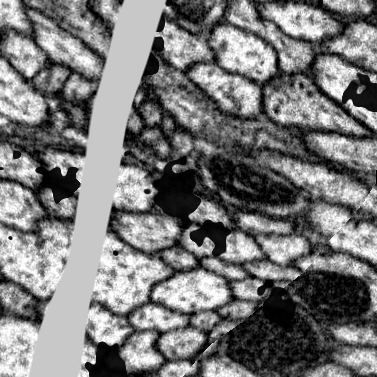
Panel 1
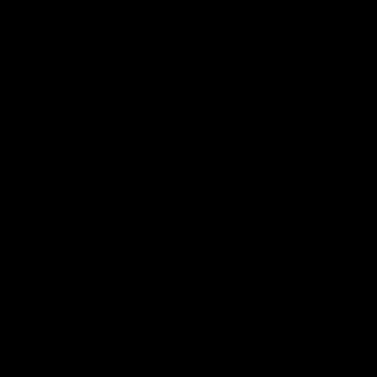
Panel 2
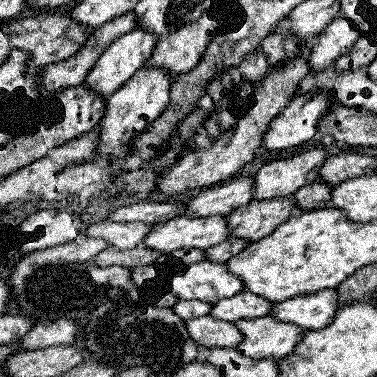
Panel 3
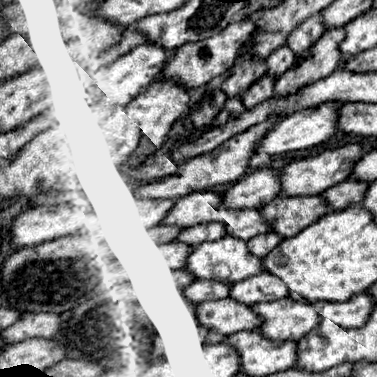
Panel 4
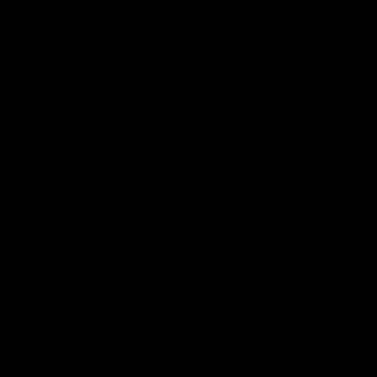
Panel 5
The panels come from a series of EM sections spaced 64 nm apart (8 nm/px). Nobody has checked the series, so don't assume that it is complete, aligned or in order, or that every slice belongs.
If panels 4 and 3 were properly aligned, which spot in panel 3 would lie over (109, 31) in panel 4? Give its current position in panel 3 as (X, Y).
(95, 27)

